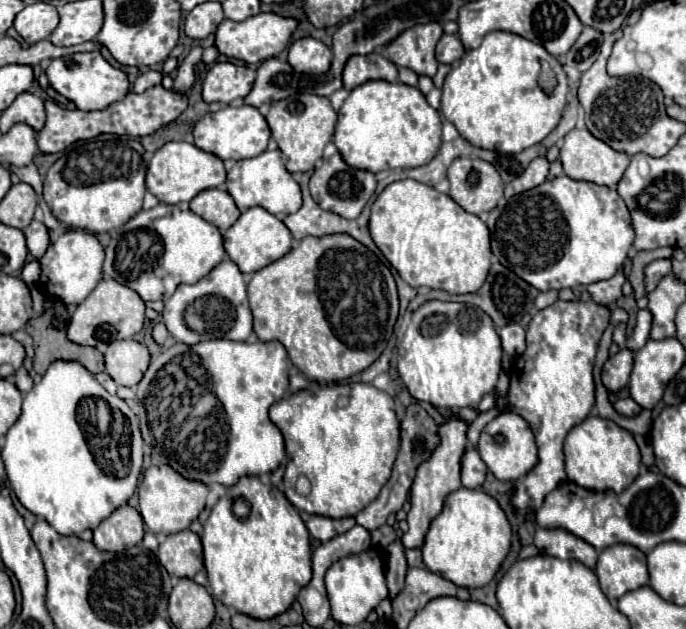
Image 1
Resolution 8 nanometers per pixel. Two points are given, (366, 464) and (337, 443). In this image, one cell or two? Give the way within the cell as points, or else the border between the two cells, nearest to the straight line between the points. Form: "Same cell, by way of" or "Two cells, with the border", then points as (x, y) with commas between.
Same cell, by way of (349, 460)

